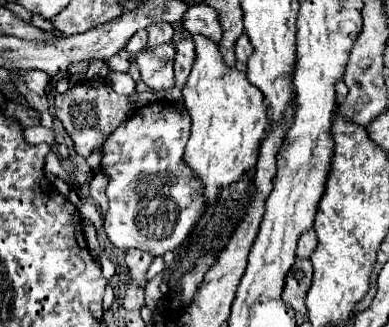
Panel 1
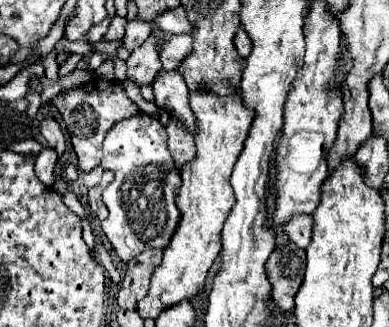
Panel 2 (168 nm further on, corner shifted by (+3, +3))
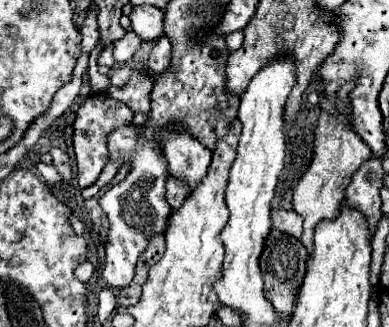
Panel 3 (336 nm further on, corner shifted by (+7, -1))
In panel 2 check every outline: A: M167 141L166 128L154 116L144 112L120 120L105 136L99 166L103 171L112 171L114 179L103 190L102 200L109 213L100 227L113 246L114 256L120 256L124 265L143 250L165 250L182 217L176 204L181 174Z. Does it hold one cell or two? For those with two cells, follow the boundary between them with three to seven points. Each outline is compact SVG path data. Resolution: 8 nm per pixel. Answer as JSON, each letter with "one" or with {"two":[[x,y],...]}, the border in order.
{"A":"one"}

